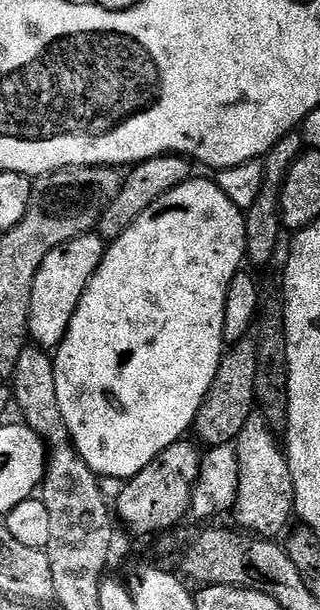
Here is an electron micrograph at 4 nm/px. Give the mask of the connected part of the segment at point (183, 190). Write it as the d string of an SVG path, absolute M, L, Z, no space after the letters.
M191 179L185 181L180 187L168 191L168 195L156 199L156 203L152 203L152 207L148 207L148 211L144 211L144 215L140 215L140 219L136 219L136 223L132 223L132 227L128 227L128 231L124 231L124 235L120 235L120 239L109 242L107 251L102 257L100 267L92 275L92 279L76 307L76 315L72 315L72 323L68 327L66 338L62 340L61 345L58 346L53 354L54 370L56 371L56 395L60 399L60 411L64 415L64 423L70 432L70 440L74 442L74 448L82 456L84 463L88 463L88 467L92 467L92 471L98 474L99 478L122 477L121 479L129 479L134 477L140 471L144 471L144 467L148 467L148 463L152 463L152 459L156 459L156 455L160 455L160 451L164 451L168 447L172 447L177 441L183 440L193 430L196 415L200 411L203 399L208 395L208 387L212 387L212 383L216 379L216 371L220 367L224 356L224 348L222 349L222 345L224 346L224 303L228 295L228 287L232 283L234 276L243 268L246 260L246 218L243 210L238 209L236 203L232 203L232 199L228 199L228 195L224 195L224 191L220 191L218 182L214 179L210 179L210 181Z

